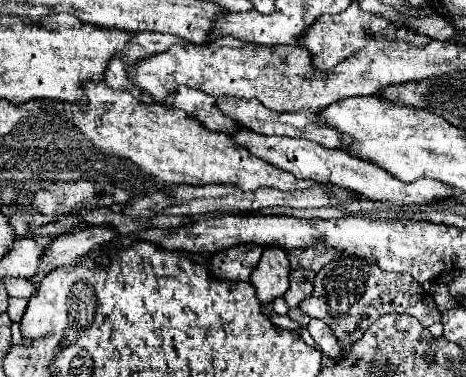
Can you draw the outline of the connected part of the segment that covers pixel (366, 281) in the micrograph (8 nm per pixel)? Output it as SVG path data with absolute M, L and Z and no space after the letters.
M340 258L326 264L314 278L312 296L302 300L298 306L310 318L326 322L340 344L358 342L366 328L382 314L400 312L410 314L420 320L422 326L440 322L440 312L434 304L434 298L406 272L384 272L378 266L366 266L358 258Z

